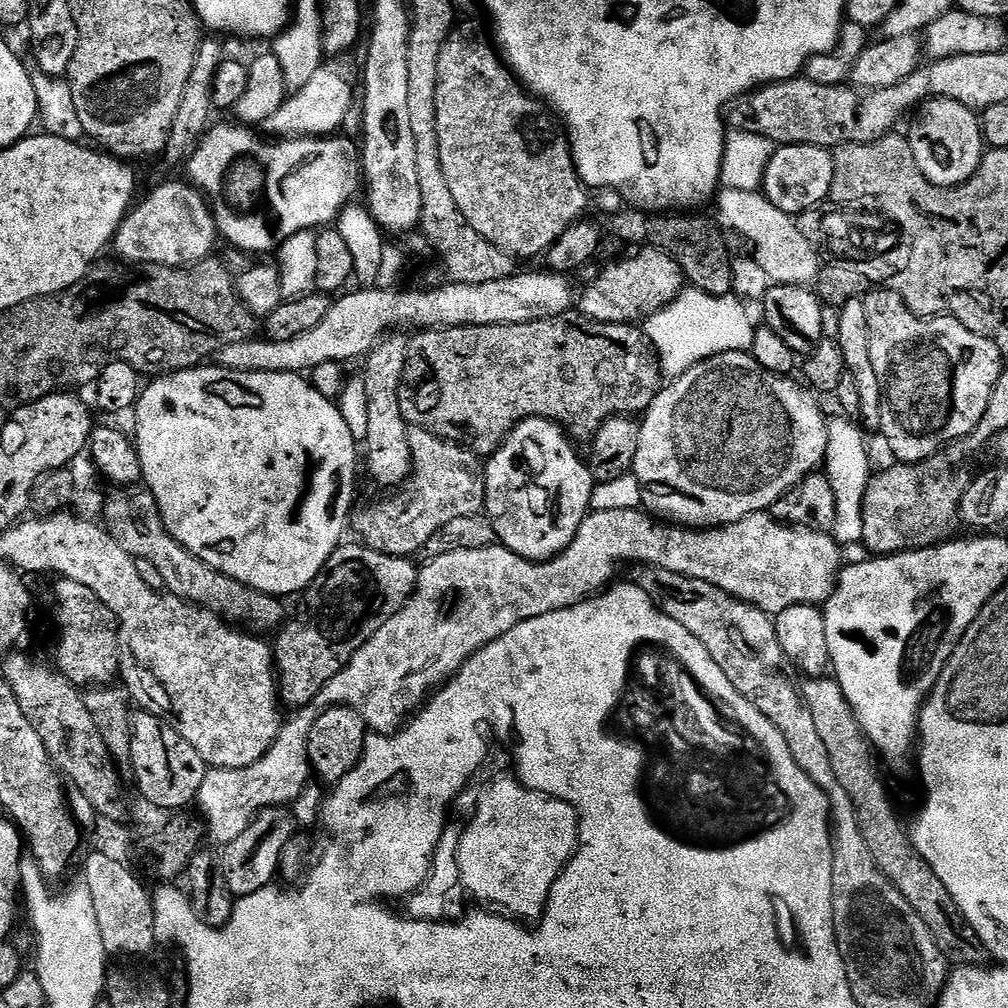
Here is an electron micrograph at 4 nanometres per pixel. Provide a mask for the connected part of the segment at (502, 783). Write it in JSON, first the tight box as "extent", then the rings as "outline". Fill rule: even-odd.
{"extent":[458,779,580,922],"outline":[[[519,779],[500,780],[497,784],[492,784],[488,788],[488,793],[480,800],[480,805],[476,808],[476,813],[472,816],[472,821],[465,827],[460,834],[460,845],[458,846],[458,870],[460,871],[460,881],[464,884],[465,893],[469,897],[472,896],[476,900],[481,900],[481,905],[491,906],[493,909],[499,910],[501,913],[507,914],[509,917],[515,918],[520,922],[536,922],[544,914],[544,908],[548,904],[550,898],[550,890],[554,886],[556,879],[564,872],[572,855],[580,842],[580,819],[576,817],[574,806],[570,806],[566,802],[562,802],[553,796],[547,796],[541,792],[530,790],[526,785],[520,783]]]}

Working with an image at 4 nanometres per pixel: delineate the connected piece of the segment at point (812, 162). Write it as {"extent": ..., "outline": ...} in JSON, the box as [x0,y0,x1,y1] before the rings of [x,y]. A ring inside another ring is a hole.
{"extent":[763,144,834,218],"outline":[[[782,144],[770,158],[770,166],[766,166],[763,194],[767,200],[774,202],[778,210],[787,216],[796,218],[801,212],[819,209],[832,194],[834,182],[833,153],[827,148],[819,148],[813,144]]]}

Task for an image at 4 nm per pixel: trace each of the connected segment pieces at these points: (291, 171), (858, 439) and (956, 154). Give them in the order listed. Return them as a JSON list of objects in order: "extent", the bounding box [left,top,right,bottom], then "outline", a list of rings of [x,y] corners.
[{"extent":[187,124,358,253],"outline":[[[219,124],[208,129],[188,157],[187,179],[206,197],[212,217],[216,219],[217,233],[244,252],[275,253],[287,240],[294,238],[294,234],[331,225],[350,204],[356,188],[358,192],[358,148],[351,144],[351,139],[305,136],[273,142],[251,127],[231,128],[228,124]]]},{"extent":[824,417,872,546],"outline":[[[839,417],[832,418],[828,423],[824,473],[834,491],[835,524],[831,533],[838,544],[847,546],[862,542],[862,502],[865,500],[865,488],[872,477],[872,469],[870,470],[870,456],[863,436],[865,433],[855,421]]]},{"extent":[906,97,986,188],"outline":[[[935,97],[919,105],[920,117],[906,132],[914,150],[914,162],[930,182],[943,188],[958,187],[966,183],[979,168],[986,145],[982,120],[973,109],[962,106],[950,98]]]}]

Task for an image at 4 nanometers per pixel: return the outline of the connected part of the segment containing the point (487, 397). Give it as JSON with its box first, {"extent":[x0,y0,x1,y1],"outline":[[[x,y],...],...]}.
{"extent":[400,314,661,458],"outline":[[[565,314],[521,324],[417,331],[408,346],[400,405],[409,425],[425,428],[430,434],[487,458],[500,449],[518,424],[531,416],[555,420],[573,441],[591,441],[610,417],[635,417],[647,412],[661,387],[660,359],[656,357],[656,348],[648,340],[643,327],[603,324],[589,320],[583,314]]]}

